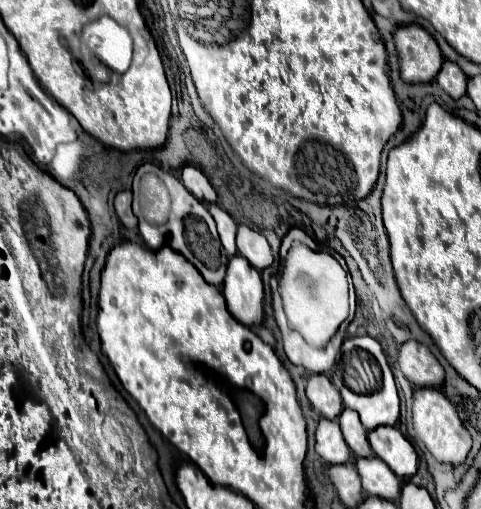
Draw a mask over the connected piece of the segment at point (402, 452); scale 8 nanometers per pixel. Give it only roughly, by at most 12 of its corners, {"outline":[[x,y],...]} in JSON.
{"outline":[[396,426],[368,434],[396,476],[418,470],[418,454]]}

